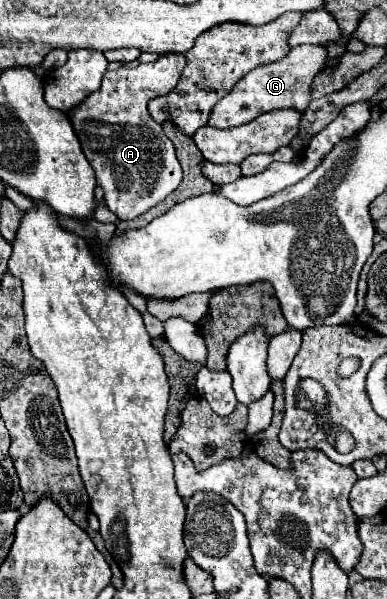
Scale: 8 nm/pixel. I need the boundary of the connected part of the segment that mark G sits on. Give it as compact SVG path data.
M302 45L290 49L290 53L274 63L260 65L252 69L242 81L236 83L236 87L212 109L212 115L208 119L210 127L216 129L230 129L244 123L254 121L258 115L274 109L296 109L304 111L308 103L312 101L312 79L322 69L326 61L326 49L322 45Z

